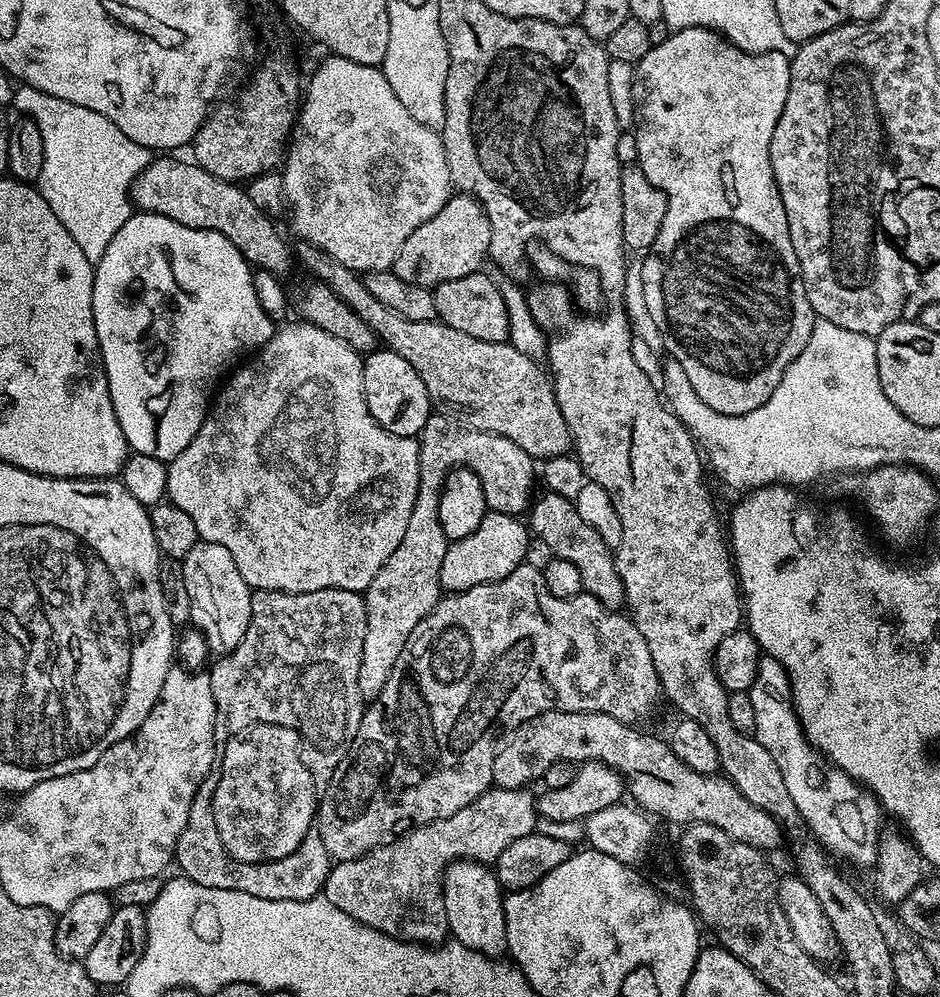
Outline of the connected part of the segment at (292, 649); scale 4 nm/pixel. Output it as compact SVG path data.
M256 590L252 593L253 612L249 625L246 627L245 636L234 647L232 653L221 655L216 660L217 664L211 665L208 677L210 678L210 690L214 694L214 706L216 707L216 738L217 741L225 742L241 733L242 730L251 728L261 722L285 724L292 727L300 735L301 760L306 769L313 776L313 782L317 789L323 790L334 778L334 770L338 770L338 762L346 758L346 750L354 742L358 734L360 720L364 717L366 701L358 690L358 666L362 666L362 642L366 642L366 606L363 595L350 590L310 590L309 592L271 592L270 590Z

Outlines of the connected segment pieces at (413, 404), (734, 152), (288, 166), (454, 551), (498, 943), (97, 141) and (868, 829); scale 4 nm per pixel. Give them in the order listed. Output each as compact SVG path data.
M373 350L363 357L363 361L362 386L366 406L378 426L390 430L390 434L419 437L428 417L433 415L434 405L426 386L422 386L422 378L418 378L418 370L397 352L387 350Z
M678 28L668 35L672 36L665 40L657 39L653 43L651 50L634 66L633 74L634 133L637 138L635 163L642 174L646 174L646 178L658 186L658 190L668 195L668 209L666 218L662 218L662 230L658 230L658 238L654 238L652 247L643 257L645 260L640 268L640 292L644 295L644 308L648 311L653 326L664 339L665 350L680 363L680 368L692 387L691 395L706 402L706 406L718 414L741 416L750 414L750 410L758 410L758 406L762 406L762 402L774 394L774 386L782 382L786 366L794 362L802 350L806 350L806 342L810 342L810 334L818 319L816 311L810 306L810 298L806 298L806 286L802 282L798 258L790 242L786 210L782 206L774 170L770 166L770 138L774 134L774 126L778 126L782 106L786 106L792 61L786 54L777 52L744 52L710 28Z
M331 54L325 55L325 60L317 66L312 72L312 77L307 77L306 87L302 92L302 103L300 106L300 114L296 117L296 124L292 128L292 135L288 141L288 150L282 161L282 175L284 177L284 198L287 207L292 212L292 224L296 227L297 237L300 240L309 240L314 246L318 246L318 250L322 250L326 254L330 254L330 258L334 258L338 262L342 262L342 266L346 266L350 270L361 274L369 272L386 272L391 269L394 258L398 258L398 250L402 250L402 245L406 243L406 238L410 238L410 234L414 234L414 230L418 230L418 226L422 226L422 222L430 222L430 218L434 218L434 214L438 214L438 210L442 210L442 206L448 201L448 197L454 192L454 177L450 174L450 166L446 162L446 150L444 149L444 141L441 133L434 128L427 128L422 122L418 122L418 118L414 118L414 114L410 114L410 110L406 110L406 106L402 106L402 102L398 102L398 94L394 94L394 90L390 90L390 82L386 82L383 71L377 66L362 66L350 62L350 58L342 58Z
M489 510L474 534L466 534L466 538L458 538L449 543L446 558L442 558L441 589L448 594L465 592L479 584L506 578L506 574L524 563L529 539L530 532L523 519L499 510Z
M451 863L442 877L441 888L448 888L448 892L441 892L441 896L446 906L449 933L457 943L467 948L493 958L501 957L507 951L507 942L504 892L500 882L495 873L482 863L477 868L464 868L464 872L476 872L476 876L472 876L472 880L460 876L460 868Z
M20 86L13 91L11 107L30 117L42 130L42 174L38 187L46 206L54 210L58 222L66 226L70 238L78 242L82 254L94 266L106 254L114 234L134 215L131 198L133 182L154 159L146 146L138 146L110 118L102 118L86 106L74 106L54 94Z
M761 655L757 666L757 677L754 678L752 687L747 691L750 703L754 706L755 738L766 750L770 750L770 758L778 762L778 770L782 770L782 778L786 781L786 791L790 798L794 798L794 806L798 806L798 814L808 825L808 831L824 845L831 853L852 864L875 865L876 857L880 854L880 833L882 823L882 809L879 800L856 781L836 767L825 753L817 752L804 735L804 727L796 717L796 710L792 706L792 697L788 686L788 671L783 664L779 664L773 656Z

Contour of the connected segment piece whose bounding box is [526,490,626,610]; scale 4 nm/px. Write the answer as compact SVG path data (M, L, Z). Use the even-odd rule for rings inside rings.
M547 490L541 493L541 496L539 493L533 499L526 516L526 524L531 535L542 538L542 542L547 542L555 559L574 562L574 566L578 566L579 572L582 573L584 591L598 598L602 606L613 610L623 609L626 604L624 587L616 569L613 549L608 548L606 542L602 542L602 538L598 538L598 530L594 530L594 526L586 526L586 522L582 522L573 501Z

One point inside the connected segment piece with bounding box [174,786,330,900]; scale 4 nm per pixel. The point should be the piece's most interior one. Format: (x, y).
(200, 854)

